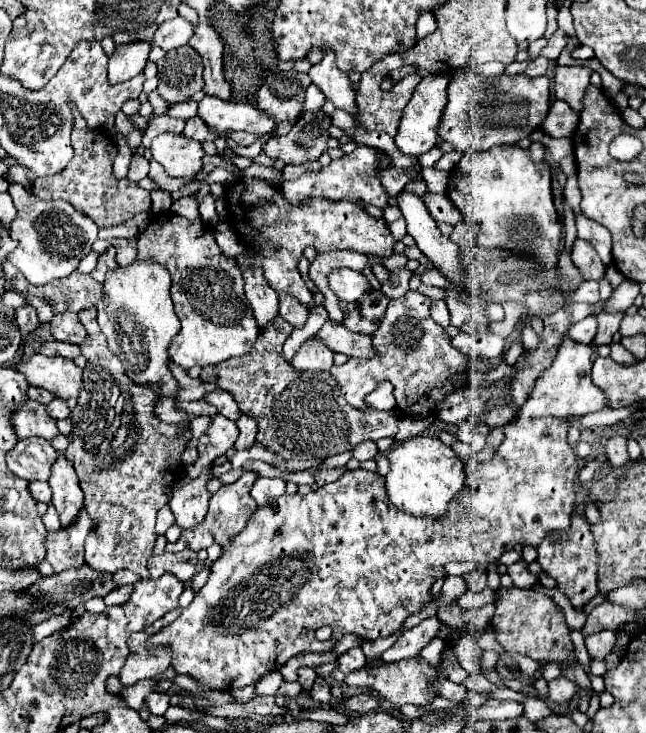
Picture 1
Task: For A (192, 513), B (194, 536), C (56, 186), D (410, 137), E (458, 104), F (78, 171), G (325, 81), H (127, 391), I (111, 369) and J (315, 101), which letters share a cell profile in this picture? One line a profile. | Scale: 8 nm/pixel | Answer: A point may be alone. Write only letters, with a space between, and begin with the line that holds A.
A
B
C F
D
E
G
H I
J

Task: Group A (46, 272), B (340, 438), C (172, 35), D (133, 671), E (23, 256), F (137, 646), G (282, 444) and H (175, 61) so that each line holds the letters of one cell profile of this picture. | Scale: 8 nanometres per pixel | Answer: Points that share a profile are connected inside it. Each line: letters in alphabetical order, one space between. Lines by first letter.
A E
B G
C
D F
H

